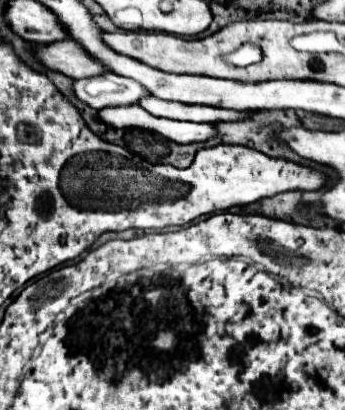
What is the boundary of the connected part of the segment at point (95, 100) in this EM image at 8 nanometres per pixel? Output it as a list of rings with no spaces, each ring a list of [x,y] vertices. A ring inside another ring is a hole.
[[[112,72],[92,76],[92,78],[74,80],[72,94],[94,110],[100,110],[106,106],[138,104],[140,98],[148,96],[146,90],[138,82],[134,82],[130,78],[116,76]]]

